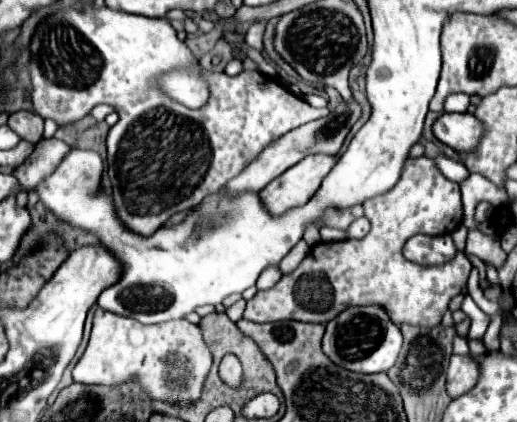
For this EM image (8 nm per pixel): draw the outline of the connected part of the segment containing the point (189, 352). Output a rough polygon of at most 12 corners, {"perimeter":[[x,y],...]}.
{"perimeter":[[96,308],[74,382],[136,380],[190,406],[212,366],[200,326]]}

